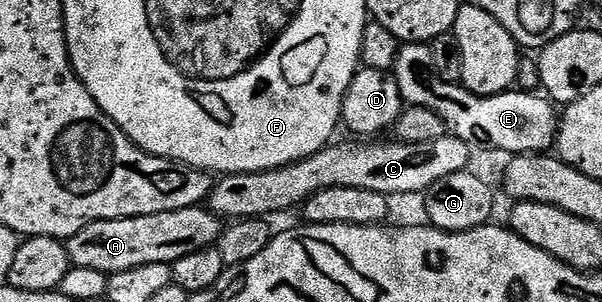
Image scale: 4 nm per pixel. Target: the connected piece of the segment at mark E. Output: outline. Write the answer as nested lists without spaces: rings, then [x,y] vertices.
[[[425,44],[399,47],[392,75],[398,79],[400,94],[407,105],[440,114],[447,133],[463,140],[472,150],[504,150],[515,156],[542,154],[555,147],[560,116],[555,105],[541,95],[511,90],[495,96],[478,96],[461,83],[444,82],[434,73],[432,54]]]

